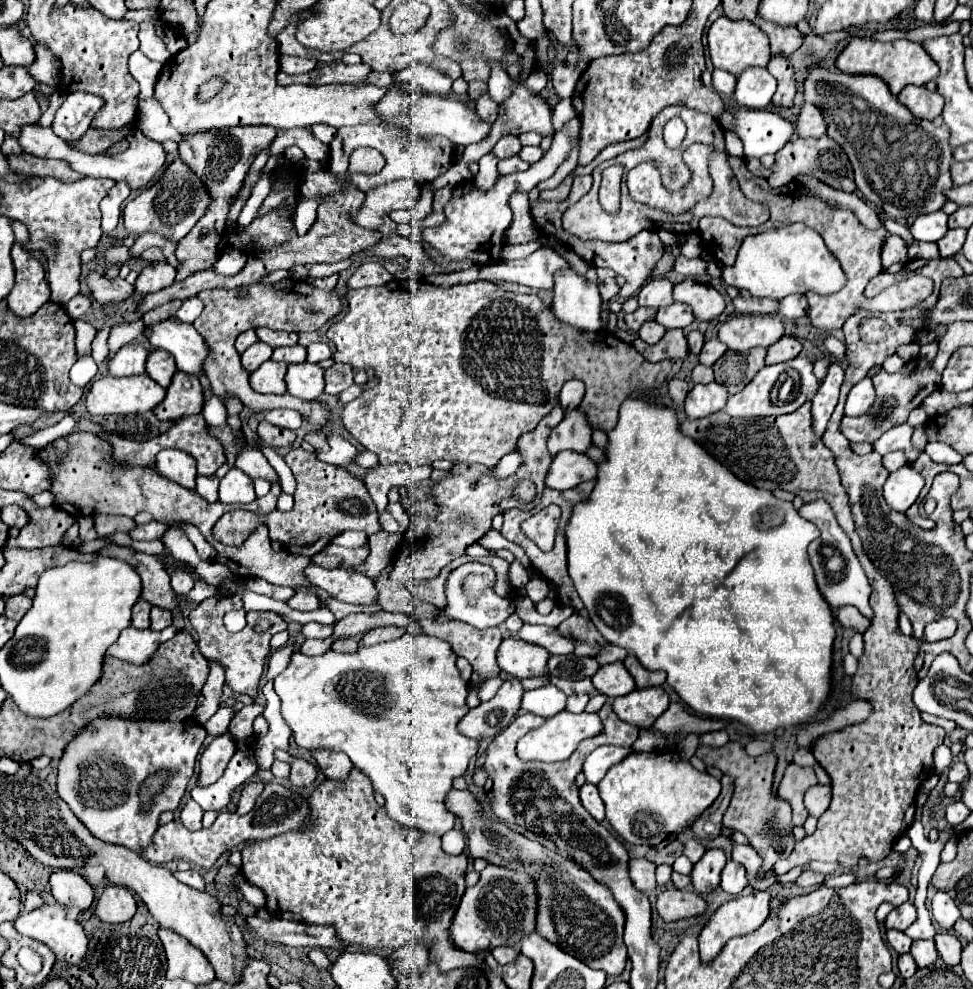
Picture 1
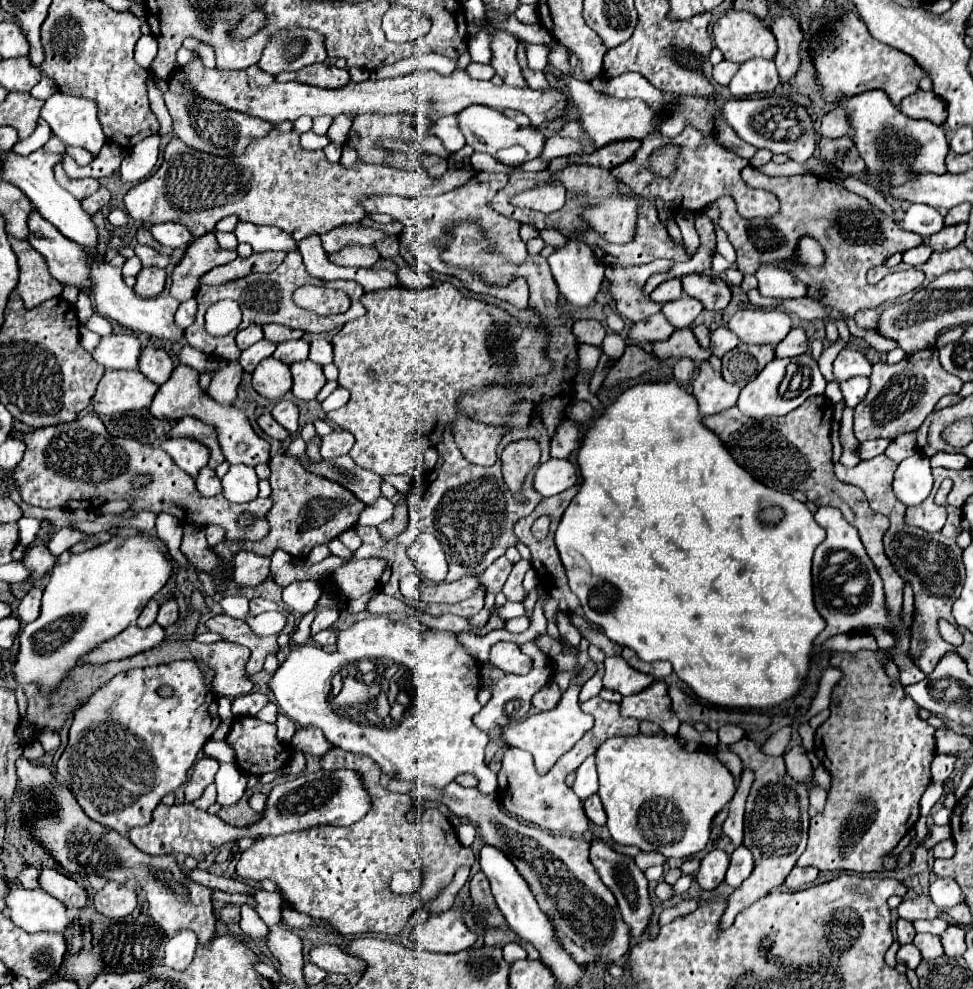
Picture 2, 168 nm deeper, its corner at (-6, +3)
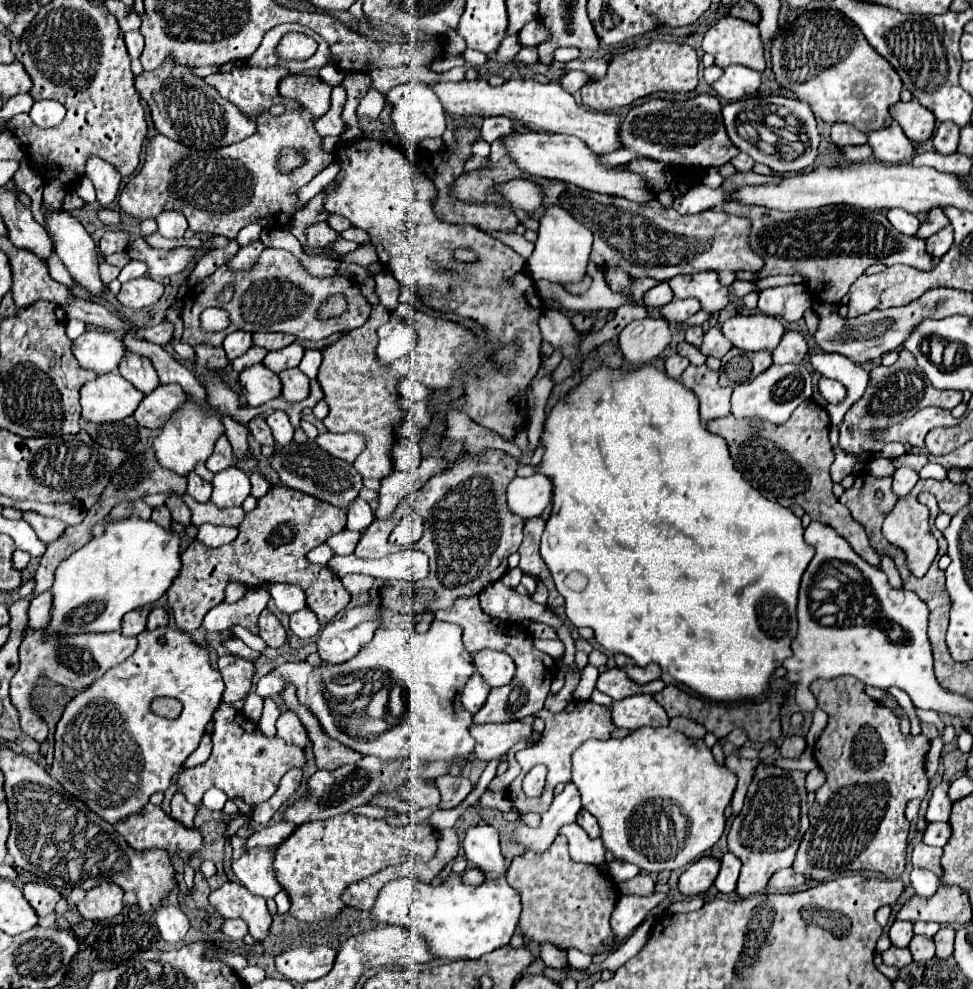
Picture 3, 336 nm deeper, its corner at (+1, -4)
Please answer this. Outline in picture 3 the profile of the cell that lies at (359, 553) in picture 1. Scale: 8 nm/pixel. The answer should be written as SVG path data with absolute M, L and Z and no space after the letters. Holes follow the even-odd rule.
M343 528L341 532L337 532L335 536L331 536L327 540L327 544L337 552L337 554L353 554L355 546L359 542L359 534L349 530L349 528Z

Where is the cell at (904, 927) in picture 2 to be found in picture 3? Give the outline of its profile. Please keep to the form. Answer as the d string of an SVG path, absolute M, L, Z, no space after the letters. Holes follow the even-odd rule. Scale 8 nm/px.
M895 920L891 930L889 930L889 938L895 946L899 948L905 948L909 946L911 938L913 938L913 922L901 922L901 920Z

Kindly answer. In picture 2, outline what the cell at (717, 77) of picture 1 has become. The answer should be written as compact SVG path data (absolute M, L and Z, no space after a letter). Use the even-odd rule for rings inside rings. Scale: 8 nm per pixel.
M722 61L714 67L712 75L714 75L714 81L720 83L720 85L728 85L728 81L732 81L732 77L736 75L736 69L738 65L732 63L732 61Z

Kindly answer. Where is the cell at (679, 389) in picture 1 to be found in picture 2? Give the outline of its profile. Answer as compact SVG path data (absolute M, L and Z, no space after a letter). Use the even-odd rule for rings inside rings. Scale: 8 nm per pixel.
M680 359L674 367L674 379L684 387L692 381L692 373L694 373L694 363L690 359Z

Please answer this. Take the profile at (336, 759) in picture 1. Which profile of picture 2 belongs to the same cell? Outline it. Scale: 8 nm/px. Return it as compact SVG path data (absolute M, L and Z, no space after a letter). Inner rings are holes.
M298 729L292 743L304 751L304 753L310 753L310 755L316 755L316 757L324 757L328 753L328 749L332 749L330 741L326 741L326 737L322 735L320 729Z

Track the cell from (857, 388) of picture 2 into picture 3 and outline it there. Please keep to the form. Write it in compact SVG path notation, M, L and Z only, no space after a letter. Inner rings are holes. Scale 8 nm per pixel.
M825 376L819 378L817 390L821 392L821 396L829 402L829 404L839 404L845 398L845 386L837 384L837 380L829 380Z

